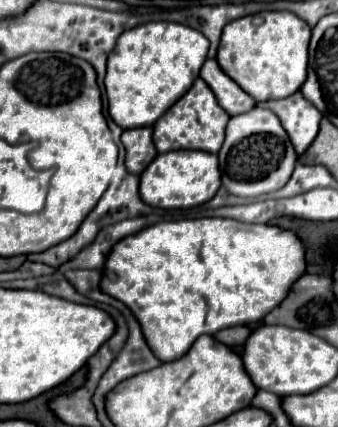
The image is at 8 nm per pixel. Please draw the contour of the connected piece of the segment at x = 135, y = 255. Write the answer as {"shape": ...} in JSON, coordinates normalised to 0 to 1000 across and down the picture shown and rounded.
{"shape":[[[621,508],[621,513],[556,513],[556,518],[479,518],[462,527],[444,527],[432,541],[414,541],[408,550],[361,560],[355,569],[343,569],[343,583],[331,583],[331,593],[320,597],[296,672],[308,686],[331,691],[337,700],[361,705],[367,714],[379,714],[396,728],[396,738],[408,742],[408,752],[420,761],[420,775],[426,775],[438,808],[450,813],[456,831],[473,845],[521,845],[556,827],[556,817],[568,813],[568,803],[592,785],[633,785],[669,766],[692,766],[692,761],[763,761],[763,756],[775,756],[781,738],[793,738],[793,728],[817,724],[817,714],[828,714],[840,705],[852,672],[864,672],[864,663],[888,644],[905,644],[905,583],[870,541],[852,541],[852,536],[834,536],[817,527],[740,527],[740,522],[710,522],[698,513]]]}

